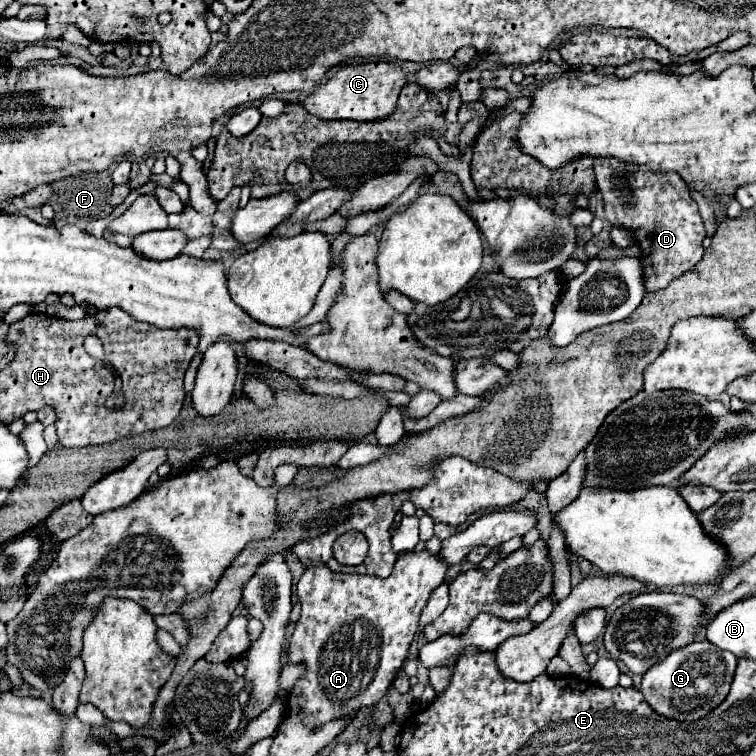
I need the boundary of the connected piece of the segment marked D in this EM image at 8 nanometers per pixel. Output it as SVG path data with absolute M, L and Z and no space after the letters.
M595 158L597 186L605 202L605 220L611 226L625 228L641 248L645 292L665 288L671 280L689 272L703 256L703 238L707 236L697 202L687 184L675 174L651 172L646 166L631 172L627 164L615 158Z

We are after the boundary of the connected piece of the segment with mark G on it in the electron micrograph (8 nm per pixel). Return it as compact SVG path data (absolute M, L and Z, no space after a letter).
M707 640L693 642L677 652L671 652L661 664L655 664L655 668L649 668L649 672L643 674L641 694L645 696L647 704L661 716L679 722L695 722L725 700L735 666L737 658L731 652L719 650Z

